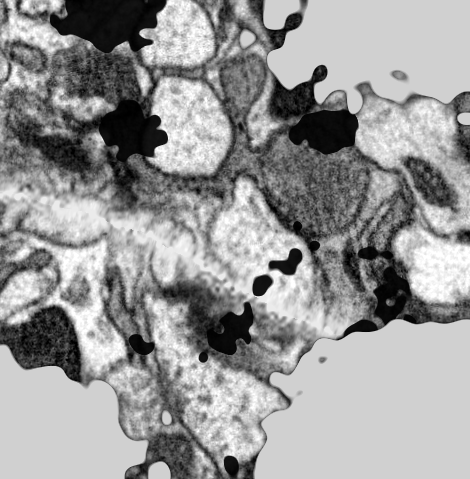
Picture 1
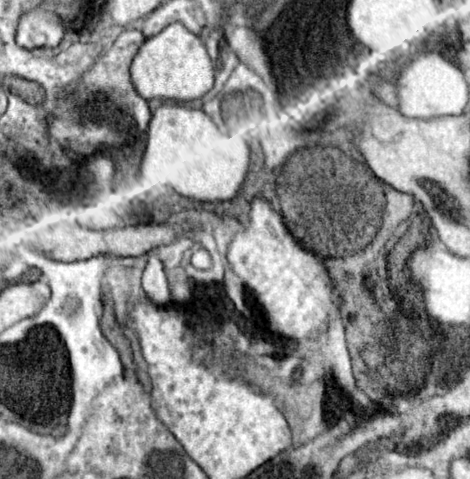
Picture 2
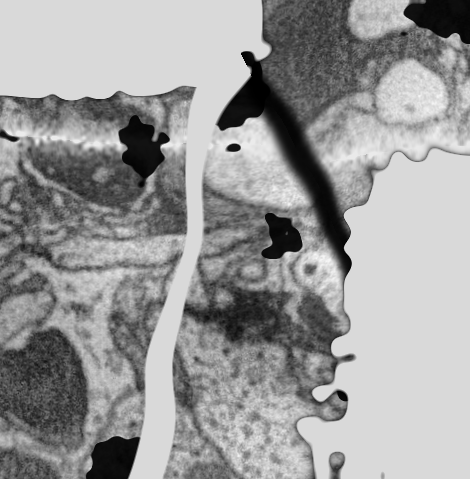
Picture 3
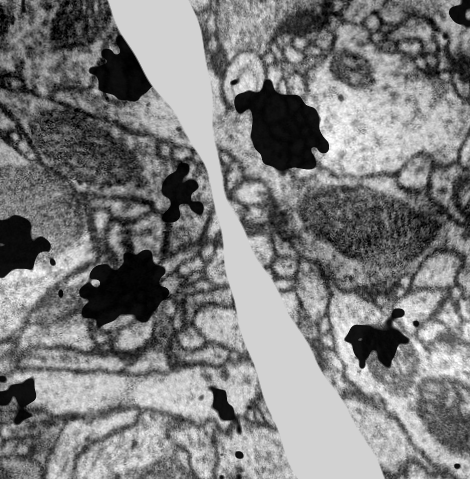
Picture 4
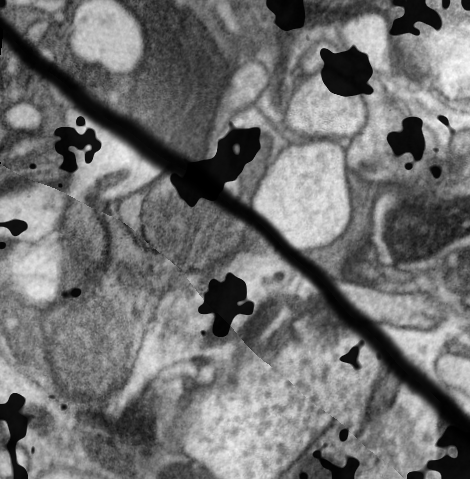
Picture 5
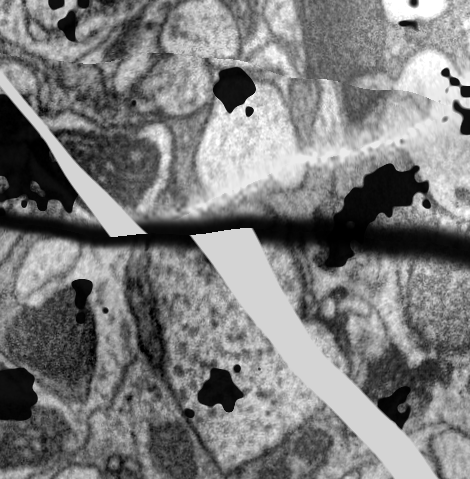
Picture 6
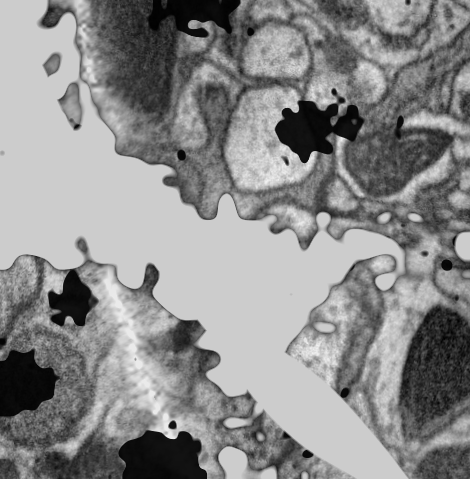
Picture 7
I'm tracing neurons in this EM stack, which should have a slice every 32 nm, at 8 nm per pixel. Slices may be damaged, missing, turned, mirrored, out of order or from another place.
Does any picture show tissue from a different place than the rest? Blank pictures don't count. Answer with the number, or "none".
4

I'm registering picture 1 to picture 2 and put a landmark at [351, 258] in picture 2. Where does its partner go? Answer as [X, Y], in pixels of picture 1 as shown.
[334, 237]

